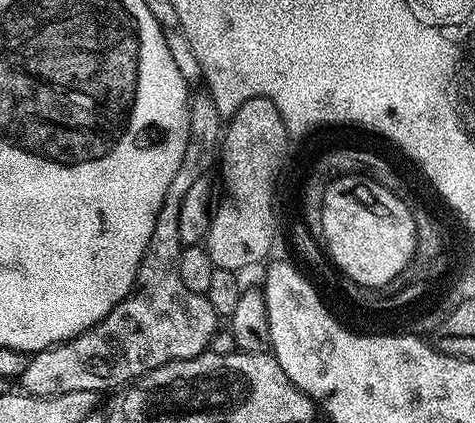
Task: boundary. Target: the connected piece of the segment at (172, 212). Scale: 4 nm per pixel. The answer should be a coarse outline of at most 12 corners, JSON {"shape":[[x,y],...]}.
{"shape":[[188,103],[133,291],[30,355],[37,398],[125,388],[210,346],[220,316],[180,281],[180,205],[215,166],[224,117]]}

